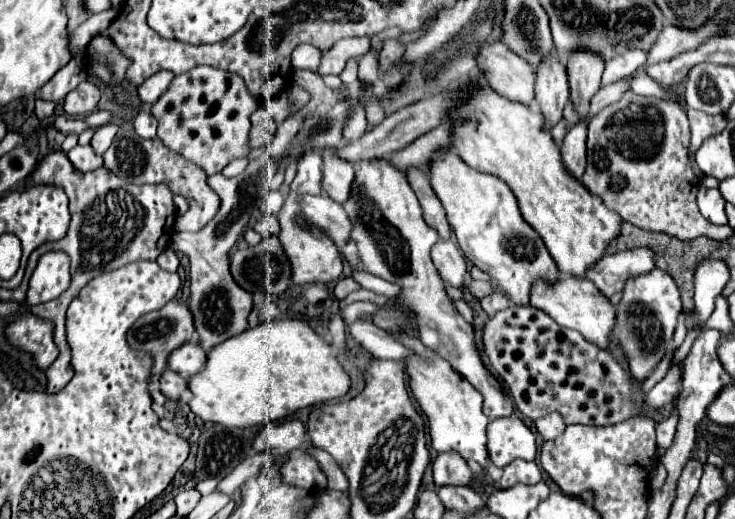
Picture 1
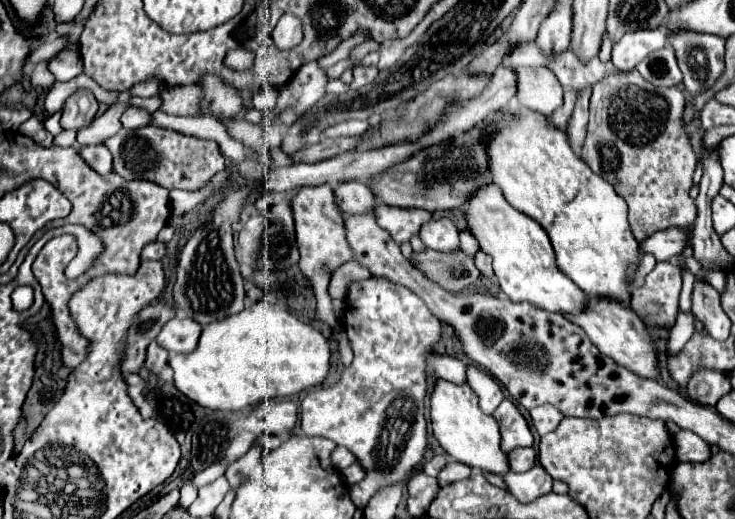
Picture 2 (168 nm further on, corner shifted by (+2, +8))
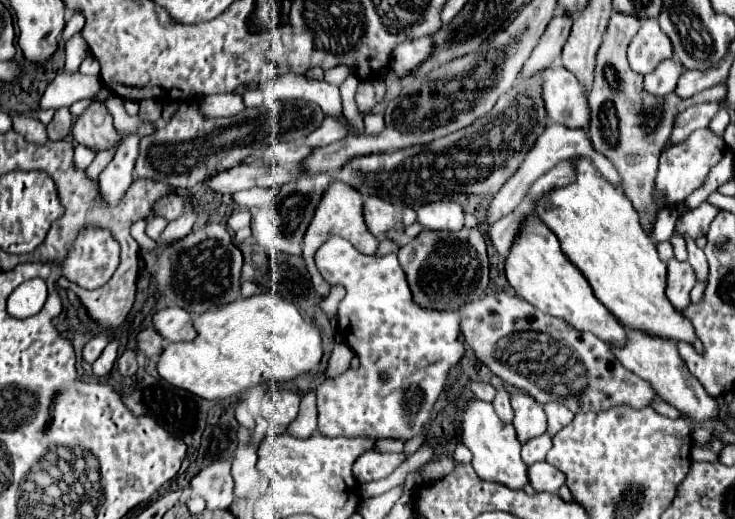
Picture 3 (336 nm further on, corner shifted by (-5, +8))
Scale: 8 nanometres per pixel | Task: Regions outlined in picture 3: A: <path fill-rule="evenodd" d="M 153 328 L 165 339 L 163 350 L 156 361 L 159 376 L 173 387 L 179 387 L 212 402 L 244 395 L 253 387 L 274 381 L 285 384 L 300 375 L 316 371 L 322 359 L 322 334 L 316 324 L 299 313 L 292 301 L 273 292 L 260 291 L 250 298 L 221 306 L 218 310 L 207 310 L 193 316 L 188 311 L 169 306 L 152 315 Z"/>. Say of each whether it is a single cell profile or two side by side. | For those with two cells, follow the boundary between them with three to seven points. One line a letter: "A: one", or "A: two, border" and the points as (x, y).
A: two, border (195, 316), (192, 326), (196, 334), (191, 341), (165, 342)

